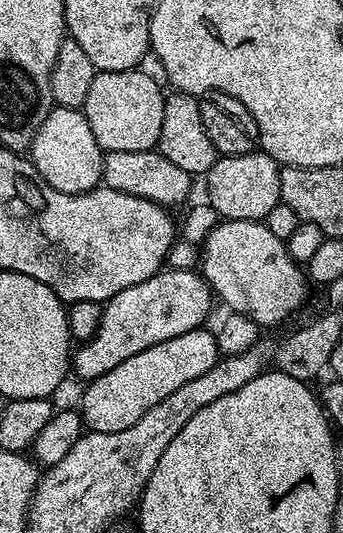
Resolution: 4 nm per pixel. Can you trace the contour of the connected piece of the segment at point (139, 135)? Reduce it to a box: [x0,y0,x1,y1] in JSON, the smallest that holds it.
[82,67,166,153]

